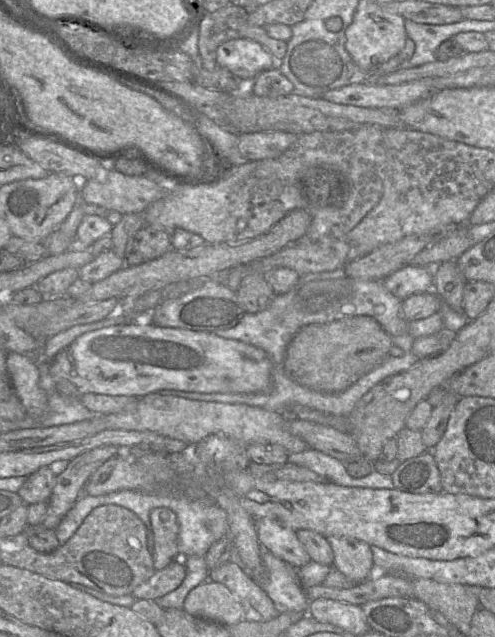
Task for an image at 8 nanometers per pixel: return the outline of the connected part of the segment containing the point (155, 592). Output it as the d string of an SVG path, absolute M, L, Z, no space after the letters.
M173 562L164 569L156 570L145 582L137 586L131 593L136 600L157 600L181 586L186 577L183 562Z

